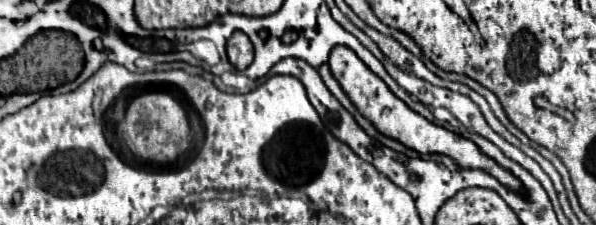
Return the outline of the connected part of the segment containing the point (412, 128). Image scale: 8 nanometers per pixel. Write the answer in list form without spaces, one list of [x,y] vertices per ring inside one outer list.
[[[335,46],[329,54],[329,68],[331,68],[331,74],[335,76],[335,80],[341,84],[343,92],[349,96],[349,100],[357,106],[357,110],[385,136],[393,138],[393,140],[399,140],[401,144],[405,144],[407,148],[419,152],[419,154],[445,154],[449,158],[455,160],[457,166],[461,168],[479,168],[479,170],[485,170],[489,172],[493,178],[497,178],[501,184],[505,184],[509,190],[513,192],[523,192],[523,184],[517,176],[513,176],[507,168],[499,166],[493,158],[485,156],[471,140],[455,134],[455,132],[449,132],[437,124],[431,124],[429,120],[425,120],[421,114],[413,112],[405,102],[401,102],[389,88],[387,84],[375,76],[359,58],[357,54],[347,48],[347,46]]]

